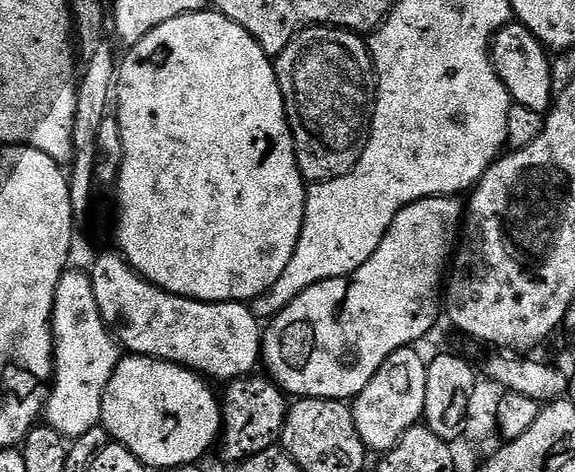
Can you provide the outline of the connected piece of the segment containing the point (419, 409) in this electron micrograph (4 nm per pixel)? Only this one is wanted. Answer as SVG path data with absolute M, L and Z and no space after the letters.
M413 346L396 349L380 365L376 377L368 381L368 385L360 394L355 395L352 400L352 410L356 423L356 433L360 433L362 443L367 452L385 453L408 433L408 429L419 426L426 414L424 397L428 389L428 377L426 376L427 360Z

